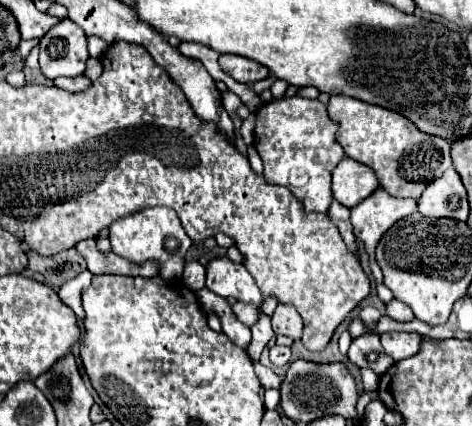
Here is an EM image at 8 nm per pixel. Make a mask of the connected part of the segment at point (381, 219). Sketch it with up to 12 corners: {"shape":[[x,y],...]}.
{"shape":[[377,189],[351,209],[355,237],[365,245],[376,284],[379,239],[417,209],[415,199]]}

